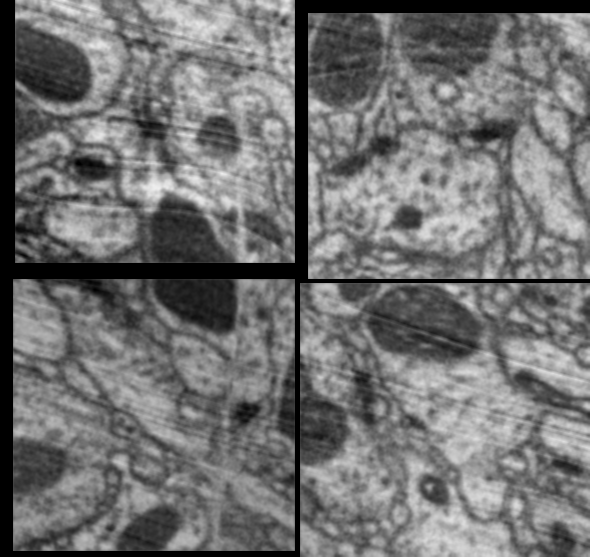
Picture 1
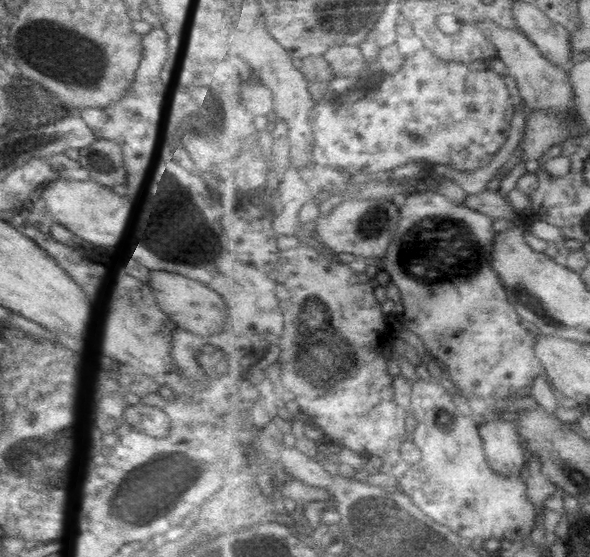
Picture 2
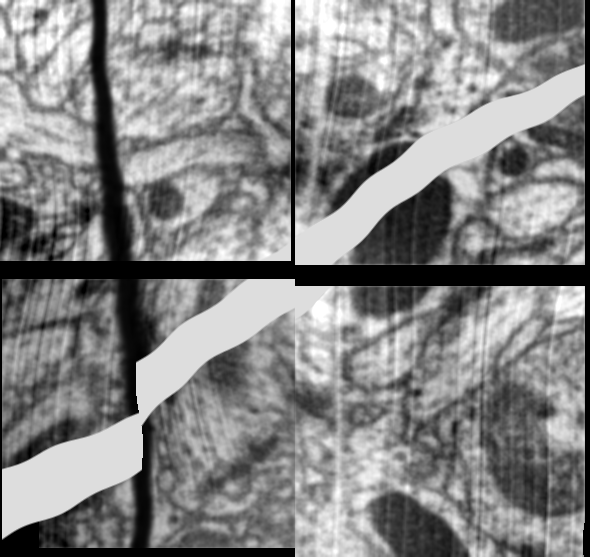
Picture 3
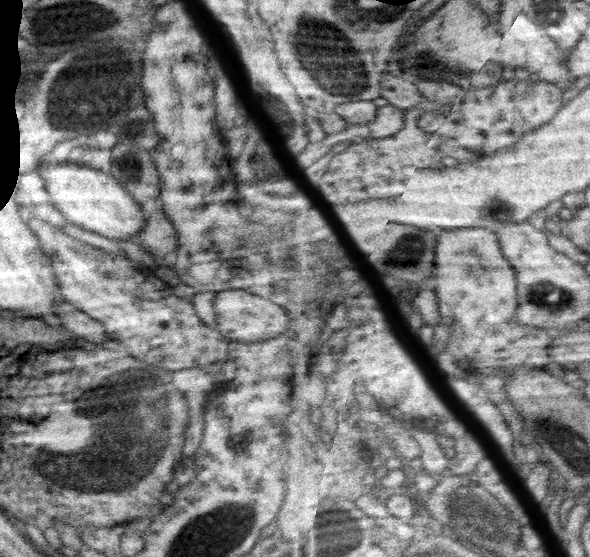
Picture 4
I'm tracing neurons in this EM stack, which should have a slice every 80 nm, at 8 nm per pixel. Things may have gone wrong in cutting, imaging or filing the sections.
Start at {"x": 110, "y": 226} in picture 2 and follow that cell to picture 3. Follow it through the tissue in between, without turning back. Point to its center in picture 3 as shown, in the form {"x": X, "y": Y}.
{"x": 526, "y": 213}

